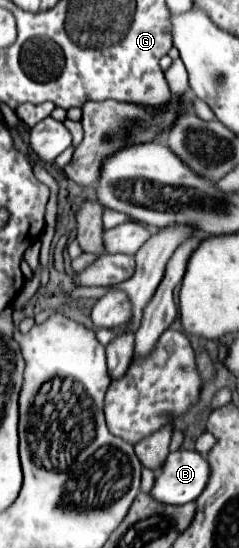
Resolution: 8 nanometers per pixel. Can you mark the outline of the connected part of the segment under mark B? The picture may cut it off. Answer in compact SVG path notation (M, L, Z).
M195 450L171 452L155 480L151 496L163 504L187 504L201 496L211 478L211 466Z

